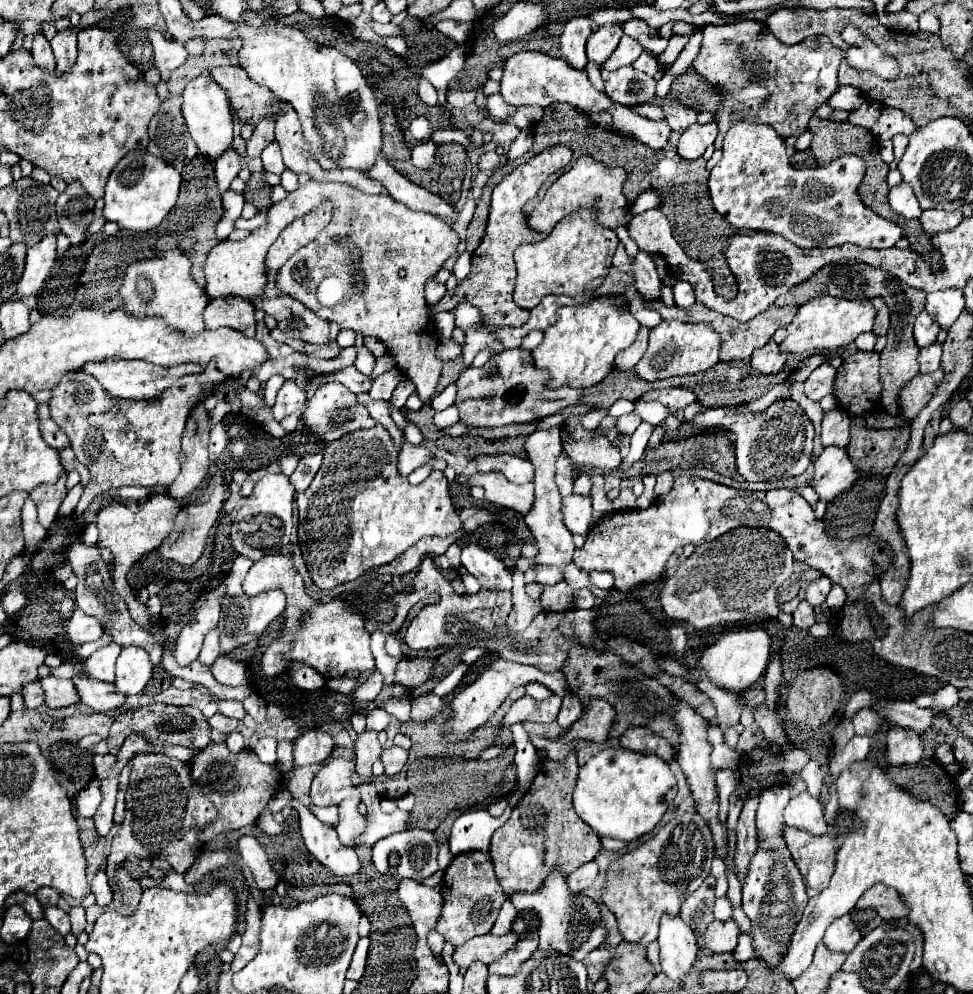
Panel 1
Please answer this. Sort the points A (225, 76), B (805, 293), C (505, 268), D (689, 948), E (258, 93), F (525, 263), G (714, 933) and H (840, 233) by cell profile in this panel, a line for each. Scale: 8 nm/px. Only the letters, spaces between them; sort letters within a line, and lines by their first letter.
A E
B
C
D
F
G
H

